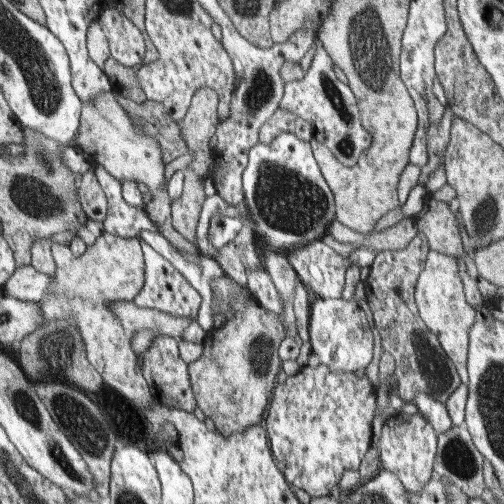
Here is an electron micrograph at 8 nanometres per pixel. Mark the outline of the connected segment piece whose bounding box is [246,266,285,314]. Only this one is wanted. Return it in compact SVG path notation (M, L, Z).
M262 266L255 271L249 270L246 276L246 286L248 286L249 290L256 298L256 302L265 309L282 314L285 309L284 305L281 303L283 302L283 298L279 295L278 289L265 267Z

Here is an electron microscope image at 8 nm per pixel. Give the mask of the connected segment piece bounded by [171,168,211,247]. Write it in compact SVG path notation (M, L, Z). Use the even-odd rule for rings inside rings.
M187 168L183 173L185 179L182 194L171 202L171 221L174 230L197 247L196 226L202 204L211 190L205 188L207 180L201 181L194 171Z

